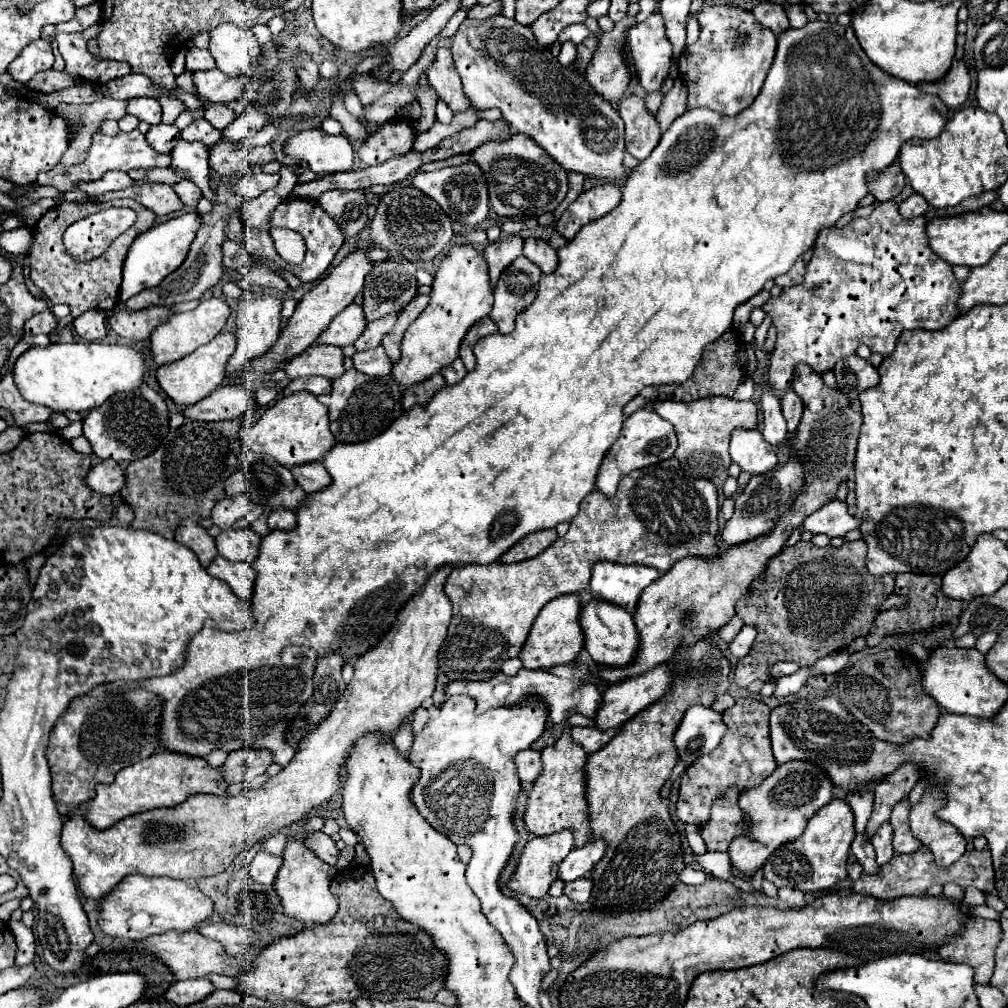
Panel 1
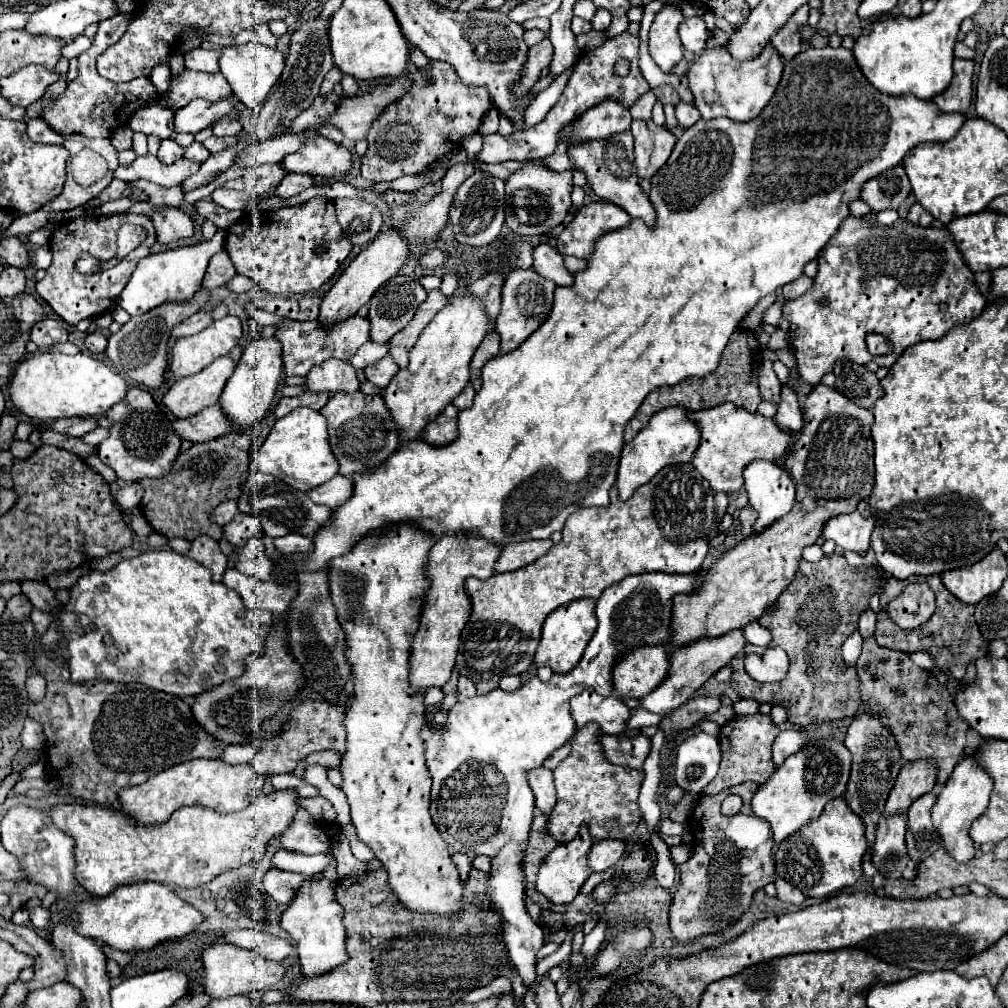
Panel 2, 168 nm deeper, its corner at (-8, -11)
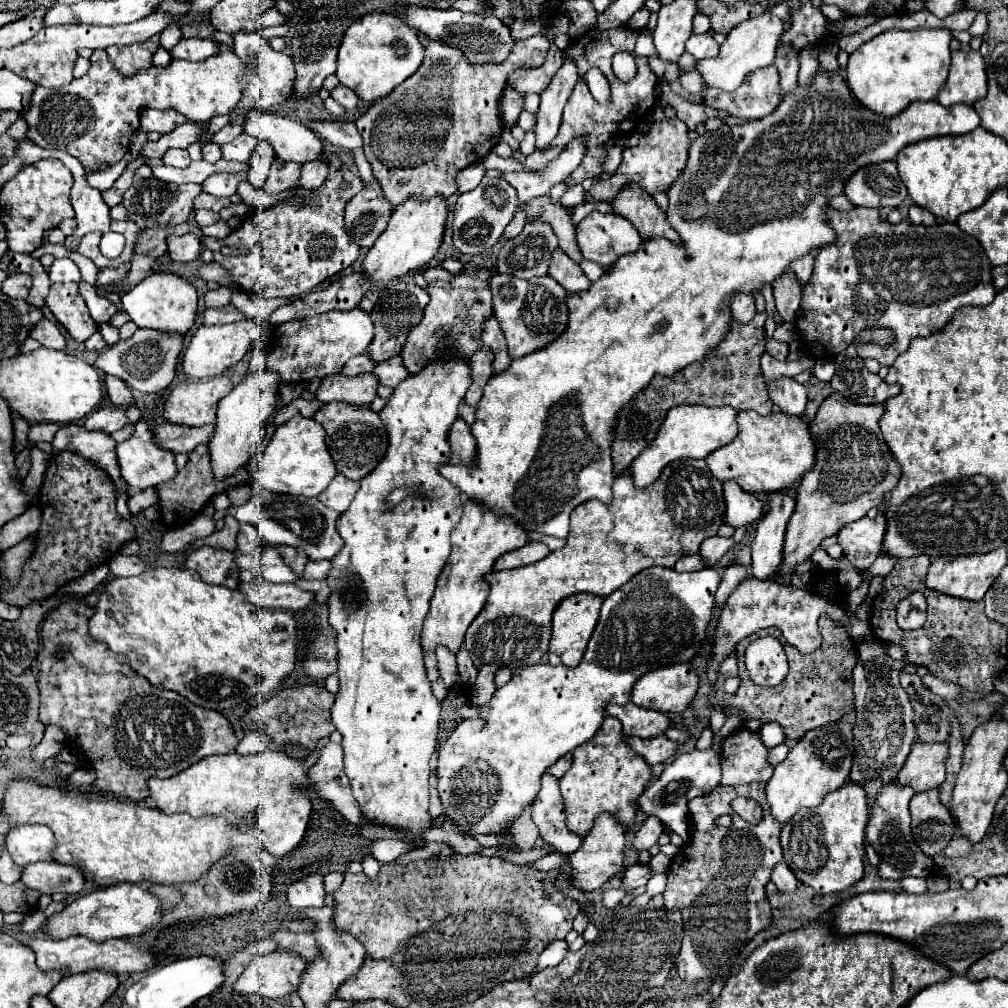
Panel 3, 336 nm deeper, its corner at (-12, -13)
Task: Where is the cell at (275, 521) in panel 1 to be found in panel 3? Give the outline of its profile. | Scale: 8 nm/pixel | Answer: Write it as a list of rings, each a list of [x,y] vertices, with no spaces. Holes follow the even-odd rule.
[[[322,560],[322,562],[308,562],[306,570],[304,570],[304,578],[306,580],[326,580],[328,578],[328,570],[330,570],[330,562]]]

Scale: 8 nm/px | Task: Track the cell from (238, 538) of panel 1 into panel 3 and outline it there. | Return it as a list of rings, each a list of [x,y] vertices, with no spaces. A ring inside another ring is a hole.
[[[264,544],[262,556],[260,556],[260,576],[268,582],[278,582],[278,584],[290,584],[296,580],[296,574],[292,568],[280,558],[276,546]]]

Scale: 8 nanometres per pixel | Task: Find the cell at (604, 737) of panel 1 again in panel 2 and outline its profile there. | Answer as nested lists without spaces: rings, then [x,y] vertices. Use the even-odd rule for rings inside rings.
[[[644,734],[638,736],[608,736],[600,738],[604,756],[610,764],[642,768],[648,752],[650,752],[650,738]]]

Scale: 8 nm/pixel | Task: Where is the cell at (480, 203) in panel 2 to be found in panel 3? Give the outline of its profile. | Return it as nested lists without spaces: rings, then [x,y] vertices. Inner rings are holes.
[[[484,178],[480,186],[476,186],[472,192],[460,194],[456,208],[454,208],[454,246],[462,254],[480,254],[484,250],[490,250],[498,238],[502,236],[504,228],[512,220],[518,206],[516,190],[504,180],[504,178]]]

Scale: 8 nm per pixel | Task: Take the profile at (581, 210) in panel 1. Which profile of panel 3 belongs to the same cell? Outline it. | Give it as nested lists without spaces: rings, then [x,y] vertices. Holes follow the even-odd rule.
[[[592,212],[576,226],[576,240],[584,258],[600,266],[612,266],[620,256],[636,252],[644,242],[628,220],[600,212]]]

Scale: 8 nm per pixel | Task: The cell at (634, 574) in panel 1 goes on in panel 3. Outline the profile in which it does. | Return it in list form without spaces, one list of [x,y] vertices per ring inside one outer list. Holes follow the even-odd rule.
[[[652,566],[648,570],[642,570],[640,574],[636,574],[632,580],[628,580],[620,590],[612,592],[608,598],[604,598],[604,604],[602,604],[602,612],[600,612],[600,620],[596,624],[596,630],[588,642],[588,648],[586,648],[586,654],[582,658],[582,662],[576,666],[576,668],[568,668],[568,666],[552,666],[548,662],[542,662],[542,664],[534,664],[534,666],[528,666],[528,668],[522,668],[518,670],[512,680],[508,684],[504,684],[502,688],[498,688],[490,700],[490,704],[486,706],[480,706],[480,718],[468,718],[464,720],[462,724],[458,724],[458,728],[450,734],[450,738],[446,740],[446,744],[442,748],[438,748],[438,766],[436,766],[436,774],[438,774],[438,794],[440,794],[440,802],[442,802],[442,808],[444,808],[444,814],[454,820],[464,834],[468,836],[476,836],[476,834],[492,834],[492,832],[500,832],[500,828],[504,828],[508,822],[512,824],[514,820],[518,820],[518,816],[524,812],[524,808],[528,804],[532,804],[534,796],[538,794],[540,790],[540,776],[546,772],[548,766],[552,766],[560,756],[564,756],[566,752],[578,748],[580,744],[588,742],[594,738],[594,734],[598,732],[598,728],[602,726],[604,722],[604,712],[606,712],[606,704],[612,704],[616,702],[618,698],[618,704],[624,706],[630,702],[632,698],[632,688],[636,684],[636,680],[640,676],[644,676],[646,672],[650,670],[656,670],[656,668],[662,668],[662,666],[672,666],[672,664],[684,664],[684,662],[690,662],[698,650],[702,648],[702,644],[706,642],[706,634],[708,634],[708,624],[712,620],[712,606],[714,606],[714,592],[716,588],[720,586],[720,574],[718,570],[714,568],[704,568],[704,570],[698,570],[698,572],[684,572],[684,574],[678,574],[676,570],[672,568],[660,568],[660,566]]]

